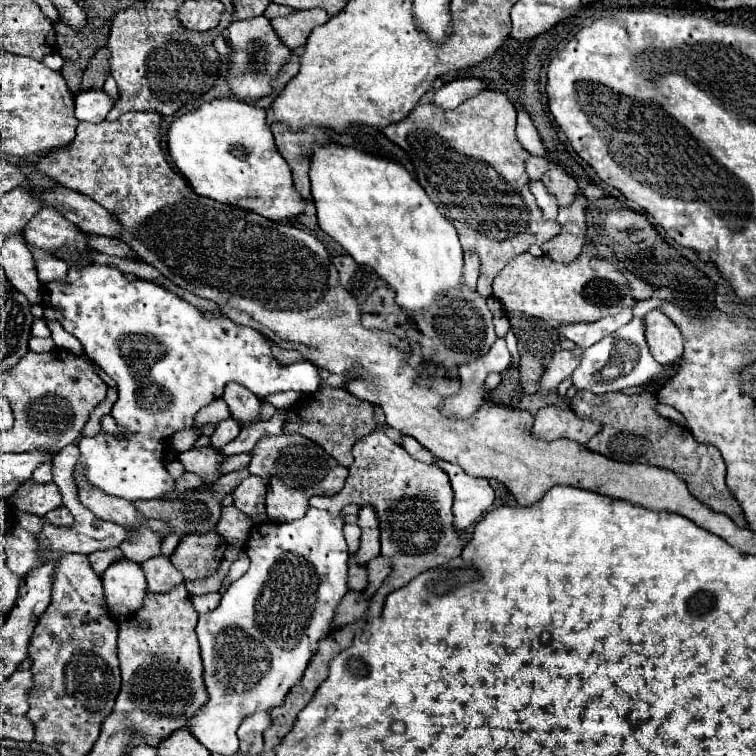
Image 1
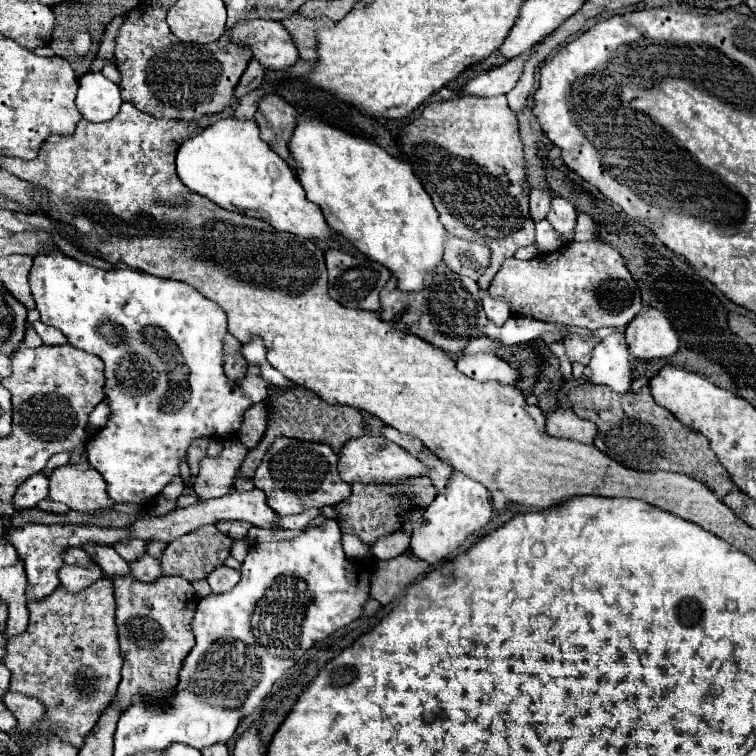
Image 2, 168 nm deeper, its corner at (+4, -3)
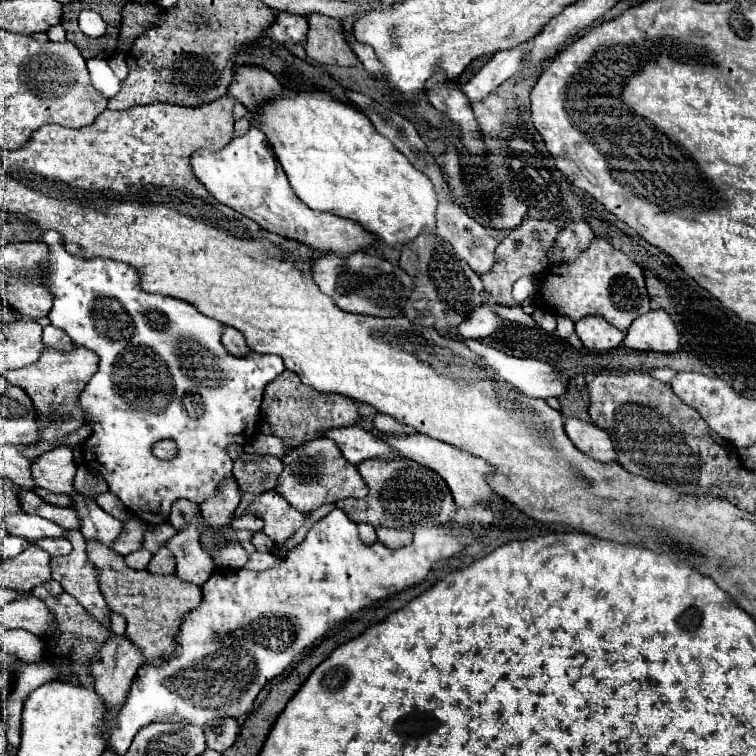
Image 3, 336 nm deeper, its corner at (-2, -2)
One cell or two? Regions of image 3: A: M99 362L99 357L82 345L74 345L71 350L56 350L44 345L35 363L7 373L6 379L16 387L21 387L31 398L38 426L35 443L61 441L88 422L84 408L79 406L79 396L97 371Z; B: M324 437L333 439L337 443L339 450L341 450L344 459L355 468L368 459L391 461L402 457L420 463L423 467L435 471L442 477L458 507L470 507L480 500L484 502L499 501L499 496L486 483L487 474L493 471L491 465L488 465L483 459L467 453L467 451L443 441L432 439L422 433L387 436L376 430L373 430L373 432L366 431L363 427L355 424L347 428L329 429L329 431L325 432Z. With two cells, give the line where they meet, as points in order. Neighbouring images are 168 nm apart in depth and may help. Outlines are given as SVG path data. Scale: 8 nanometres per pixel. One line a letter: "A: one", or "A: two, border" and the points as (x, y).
A: one
B: two, border (371, 432), (382, 438), (400, 457)

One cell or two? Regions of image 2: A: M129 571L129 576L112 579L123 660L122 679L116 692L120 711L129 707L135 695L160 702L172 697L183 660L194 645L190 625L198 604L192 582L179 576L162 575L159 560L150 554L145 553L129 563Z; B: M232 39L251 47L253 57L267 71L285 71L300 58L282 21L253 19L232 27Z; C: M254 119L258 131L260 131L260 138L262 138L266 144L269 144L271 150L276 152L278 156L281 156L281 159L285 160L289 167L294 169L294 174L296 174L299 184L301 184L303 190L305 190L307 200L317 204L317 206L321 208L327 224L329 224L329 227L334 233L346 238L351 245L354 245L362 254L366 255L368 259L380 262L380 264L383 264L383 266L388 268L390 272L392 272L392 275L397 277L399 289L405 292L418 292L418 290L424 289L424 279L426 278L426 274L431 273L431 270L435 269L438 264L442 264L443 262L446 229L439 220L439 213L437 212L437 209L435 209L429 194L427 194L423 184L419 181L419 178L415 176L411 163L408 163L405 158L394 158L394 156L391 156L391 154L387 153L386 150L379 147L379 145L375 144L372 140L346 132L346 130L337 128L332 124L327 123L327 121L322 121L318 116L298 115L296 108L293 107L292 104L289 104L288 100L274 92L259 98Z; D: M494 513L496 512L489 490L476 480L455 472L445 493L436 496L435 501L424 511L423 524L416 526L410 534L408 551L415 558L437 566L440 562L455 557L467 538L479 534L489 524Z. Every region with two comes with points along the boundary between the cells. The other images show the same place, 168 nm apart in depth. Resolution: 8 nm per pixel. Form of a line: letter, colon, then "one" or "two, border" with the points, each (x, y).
A: two, border (129, 575), (142, 581), (152, 581), (162, 575)
B: one
C: two, border (298, 115), (294, 129), (287, 142), (293, 167)
D: one

